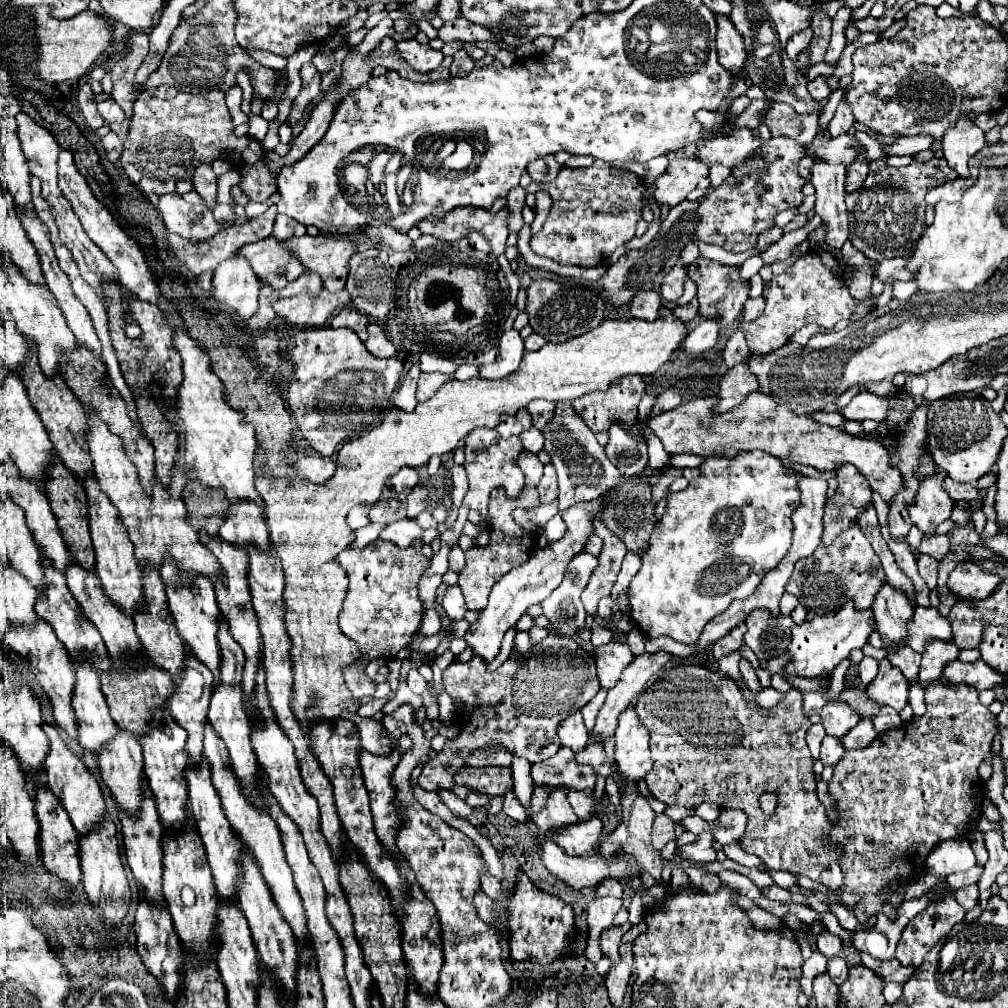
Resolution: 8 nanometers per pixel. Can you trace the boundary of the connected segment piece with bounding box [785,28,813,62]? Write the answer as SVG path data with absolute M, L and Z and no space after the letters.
M807 28L807 30L799 32L799 34L793 34L793 36L789 38L789 42L787 42L787 48L785 48L787 56L795 62L795 58L809 46L811 38L813 38L813 30L811 30L811 28Z

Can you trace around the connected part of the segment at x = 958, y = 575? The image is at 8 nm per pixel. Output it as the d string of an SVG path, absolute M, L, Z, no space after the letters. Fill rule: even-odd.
M973 562L967 564L959 564L951 576L949 576L949 590L959 598L959 600L967 600L967 598L987 598L995 586L1001 582L999 576L995 574L987 574L983 572L983 568L979 568Z

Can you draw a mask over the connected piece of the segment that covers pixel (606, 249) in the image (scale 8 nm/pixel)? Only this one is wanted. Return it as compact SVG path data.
M599 160L589 168L563 168L553 182L541 184L541 190L553 198L553 208L543 228L529 242L531 250L539 256L567 266L599 266L615 248L635 236L635 226L641 220L641 194L645 184L625 168L613 168Z

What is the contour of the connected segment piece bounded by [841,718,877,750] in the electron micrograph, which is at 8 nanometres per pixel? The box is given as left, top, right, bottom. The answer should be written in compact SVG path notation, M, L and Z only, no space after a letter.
M859 720L859 724L847 734L843 736L843 746L845 750L857 750L857 748L863 748L863 746L869 746L873 740L875 740L875 728L873 728L873 722L867 722L865 720Z

